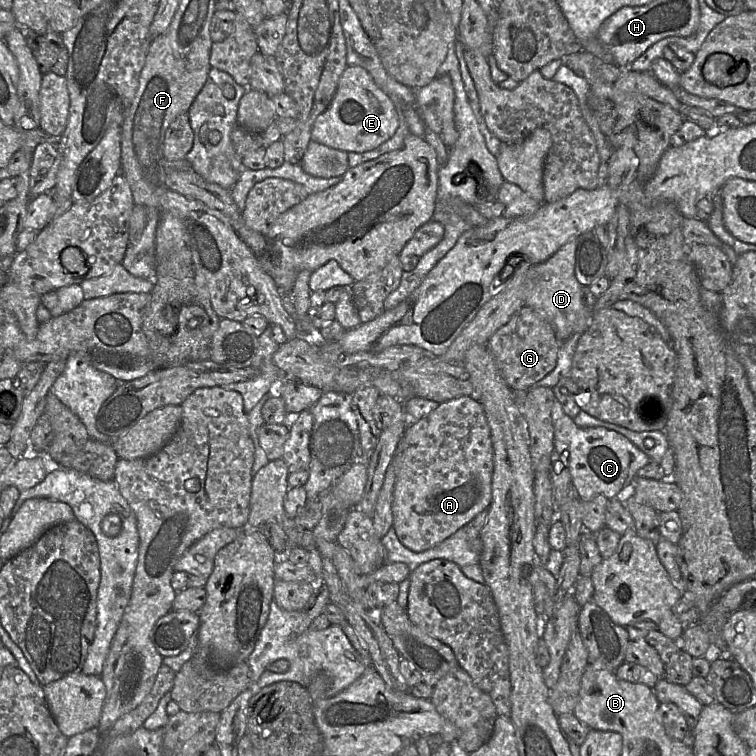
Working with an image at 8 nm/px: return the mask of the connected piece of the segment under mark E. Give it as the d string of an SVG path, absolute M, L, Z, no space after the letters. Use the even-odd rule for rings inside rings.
M348 66L344 72L342 73L339 81L338 81L338 85L337 85L337 89L335 92L335 95L330 103L330 105L327 107L327 109L321 113L315 120L313 128L312 128L312 132L311 132L311 140L324 144L328 147L334 148L334 149L338 149L338 150L343 150L346 152L366 152L372 149L375 149L376 147L378 147L379 145L381 145L383 142L387 141L388 139L390 139L394 133L396 132L397 128L399 125L399 114L398 111L394 105L394 103L392 102L392 100L376 85L376 83L374 82L373 78L371 77L371 75L368 73L367 70L365 70L364 68L362 68L361 66Z

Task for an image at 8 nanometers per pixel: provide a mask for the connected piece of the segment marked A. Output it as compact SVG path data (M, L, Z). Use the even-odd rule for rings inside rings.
M461 396L439 404L429 415L408 426L402 439L404 442L403 449L400 453L395 452L394 460L392 460L396 472L393 500L393 528L396 531L398 539L404 546L414 552L422 552L441 543L470 522L480 512L489 508L492 501L492 475L494 469L494 451L491 431L482 404L472 396Z

